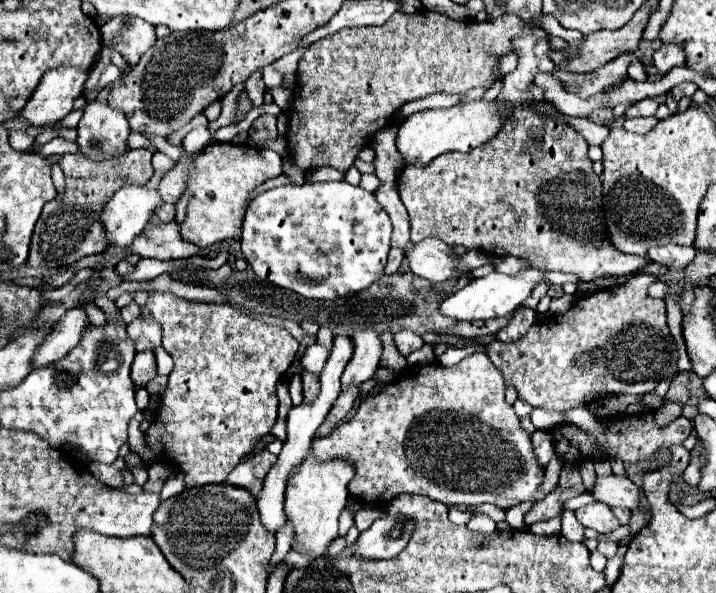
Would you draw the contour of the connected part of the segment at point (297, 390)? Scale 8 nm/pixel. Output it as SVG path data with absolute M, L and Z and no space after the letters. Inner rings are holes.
M296 374L294 378L292 378L292 382L290 382L290 396L292 396L292 404L294 406L298 406L298 404L302 404L302 378L300 378L300 374Z

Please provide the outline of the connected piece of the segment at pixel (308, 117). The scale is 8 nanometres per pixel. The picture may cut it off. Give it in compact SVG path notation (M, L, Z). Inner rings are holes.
M418 10L416 14L396 12L382 26L344 28L344 32L336 32L310 44L298 64L298 80L294 86L286 132L294 162L304 172L316 166L334 166L336 170L346 172L354 164L358 152L374 140L378 130L392 124L396 112L406 102L426 98L436 92L460 94L474 86L486 86L492 78L496 60L512 50L512 38L522 32L522 26L524 22L518 16L508 14L488 22L464 22L452 20L440 12ZM320 146L324 146L324 154L318 154L316 148Z

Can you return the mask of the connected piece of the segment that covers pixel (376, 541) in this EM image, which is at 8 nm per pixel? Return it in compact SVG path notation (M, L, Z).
M384 514L362 532L354 544L354 554L366 560L386 560L398 556L414 532L414 522L408 516Z

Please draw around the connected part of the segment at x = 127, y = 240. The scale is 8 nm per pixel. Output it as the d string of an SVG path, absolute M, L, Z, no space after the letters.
M132 184L132 186L120 188L102 212L102 222L104 222L104 228L106 228L106 236L110 238L110 244L128 248L132 244L132 240L146 228L154 210L162 204L164 204L164 198L160 196L160 192L150 190L146 184Z

